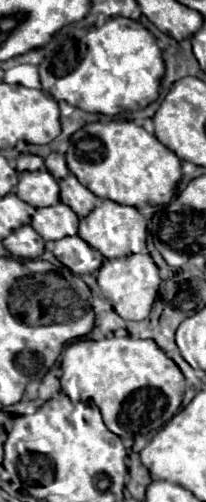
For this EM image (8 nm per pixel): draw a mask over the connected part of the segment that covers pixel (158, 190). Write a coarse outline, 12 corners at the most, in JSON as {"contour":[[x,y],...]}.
{"contour":[[126,120],[74,132],[66,164],[92,194],[168,204],[180,158]]}

